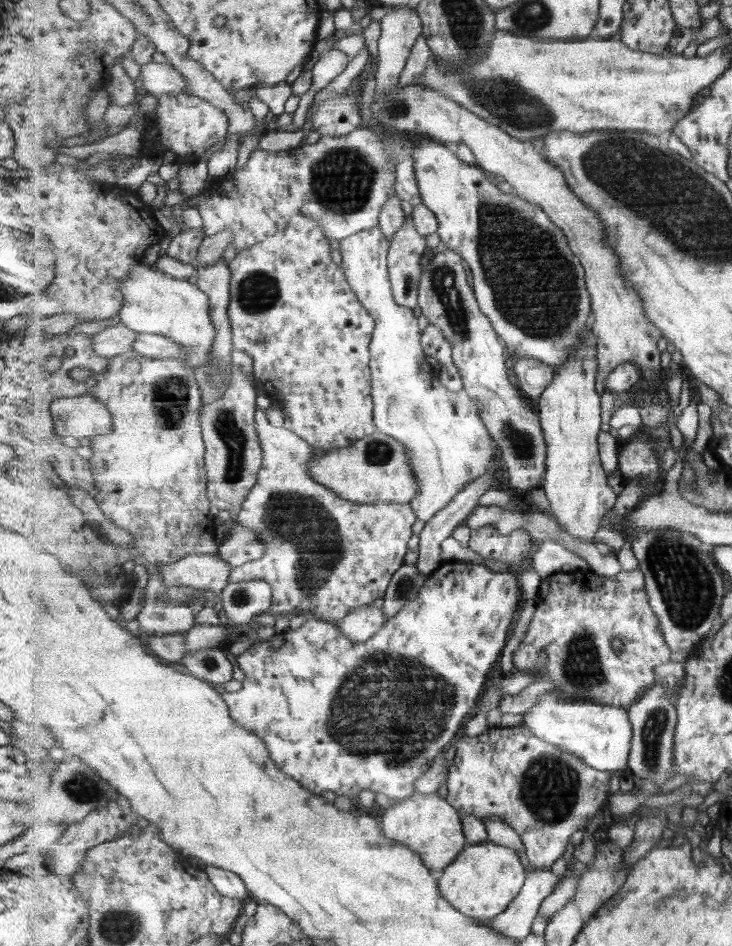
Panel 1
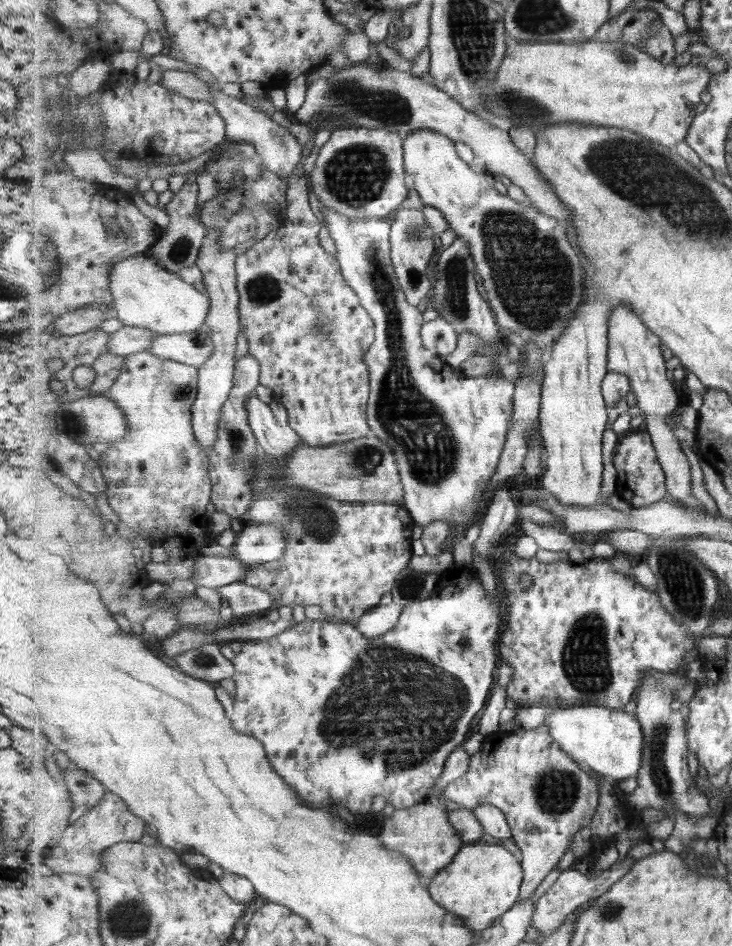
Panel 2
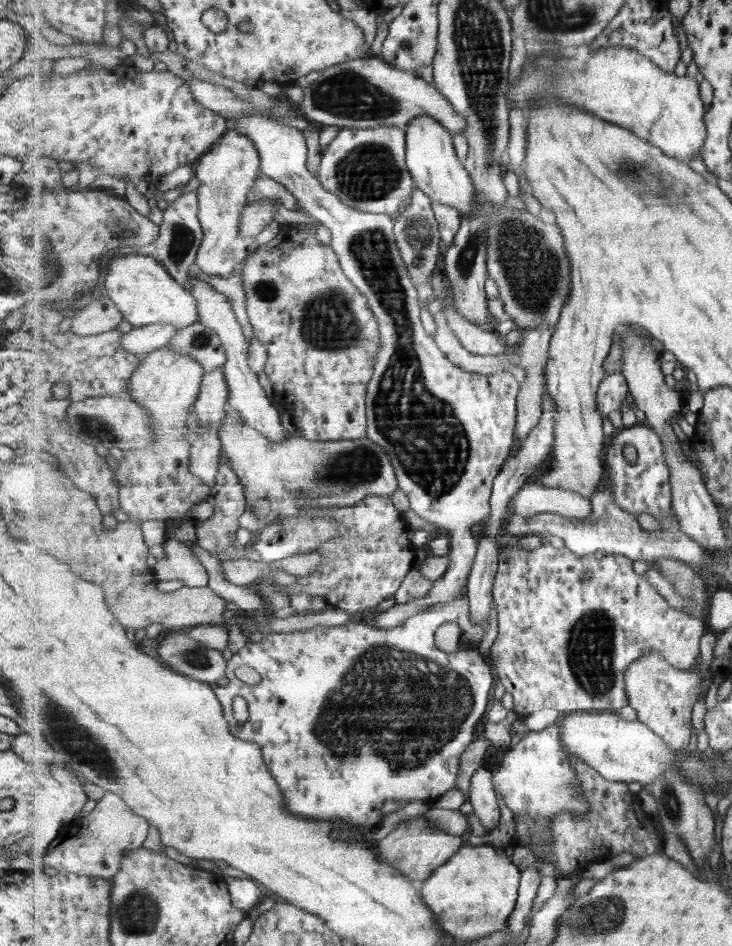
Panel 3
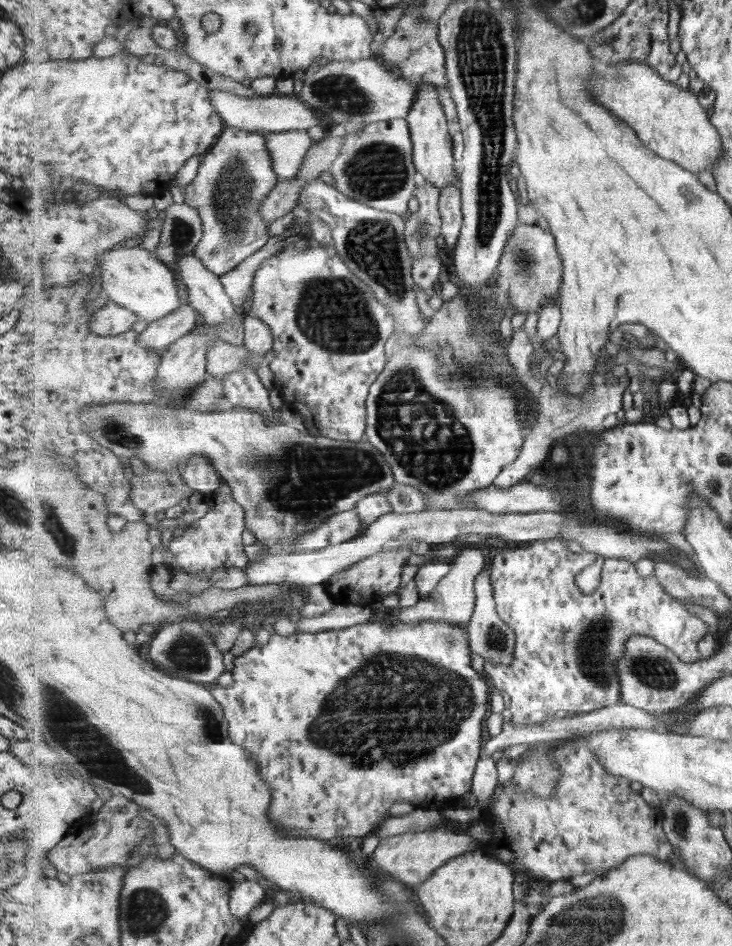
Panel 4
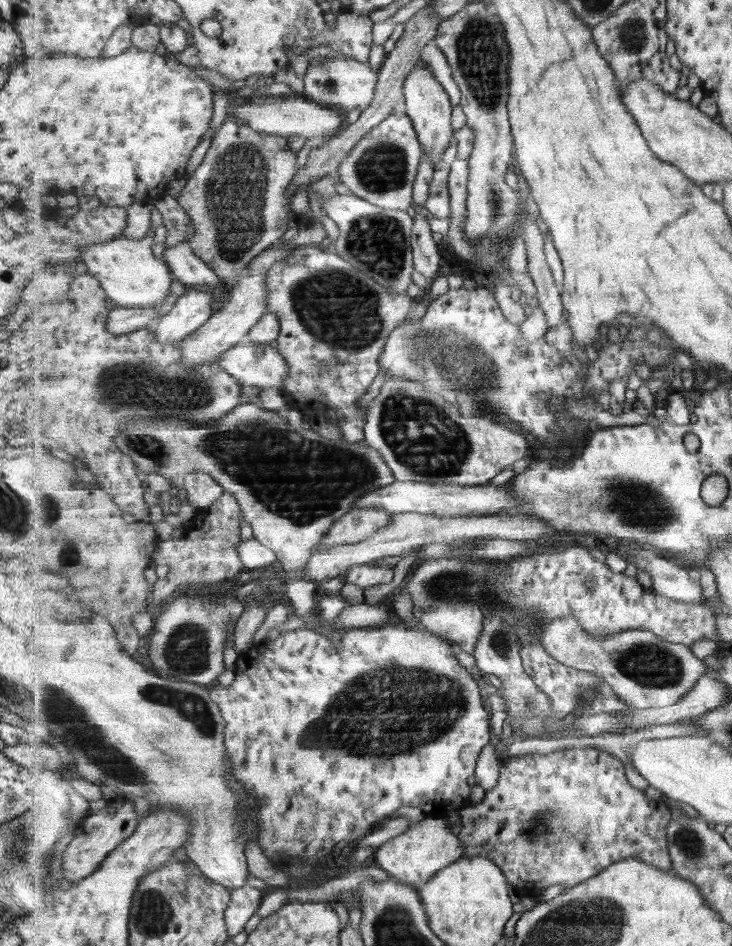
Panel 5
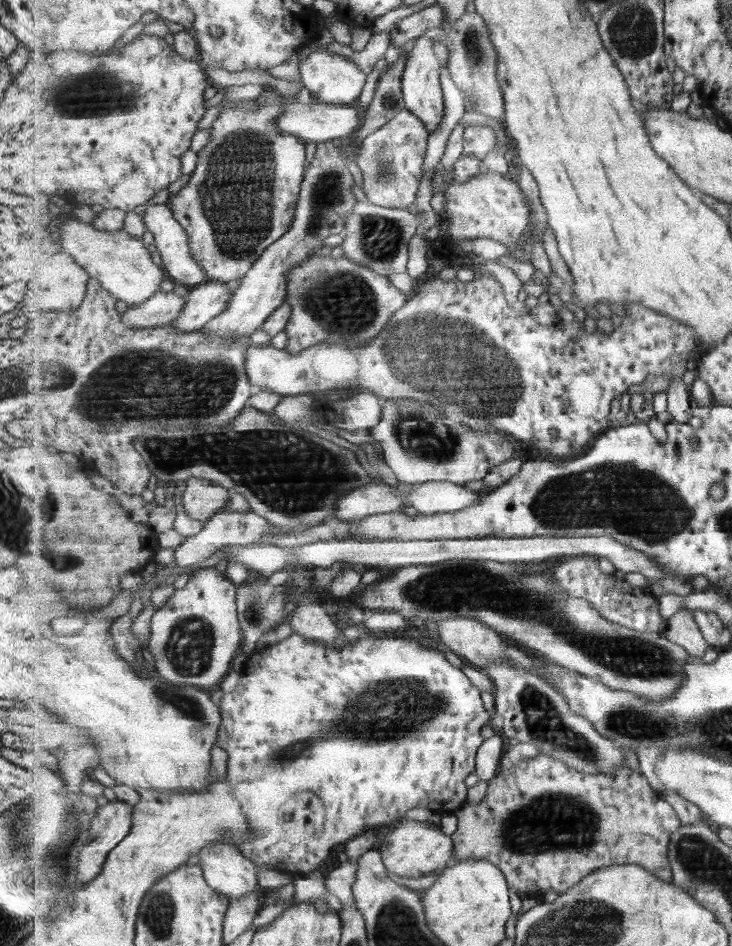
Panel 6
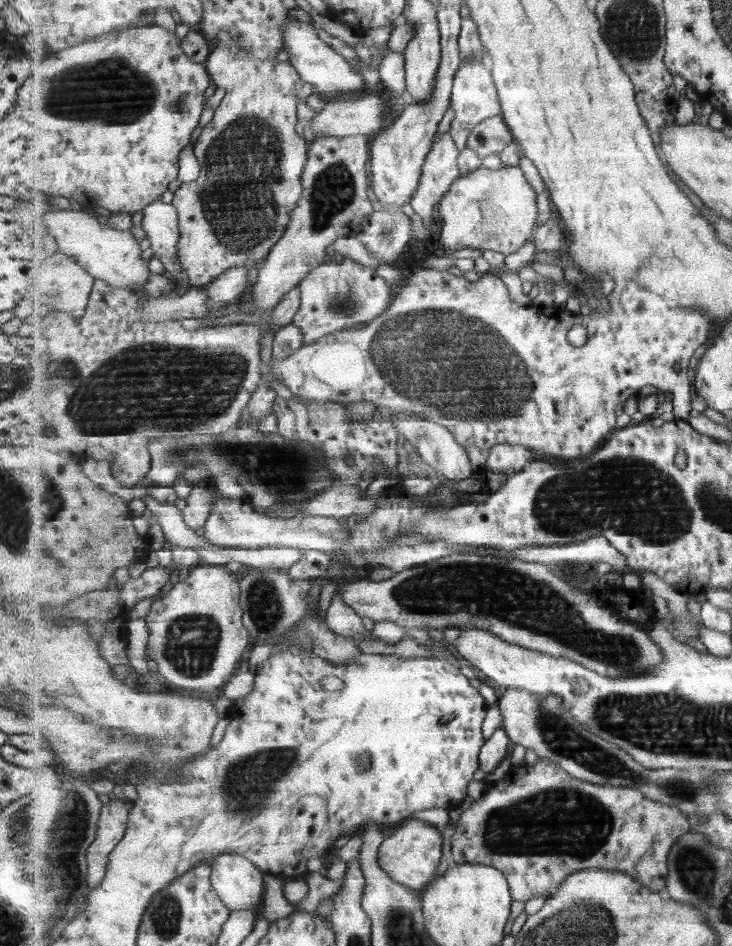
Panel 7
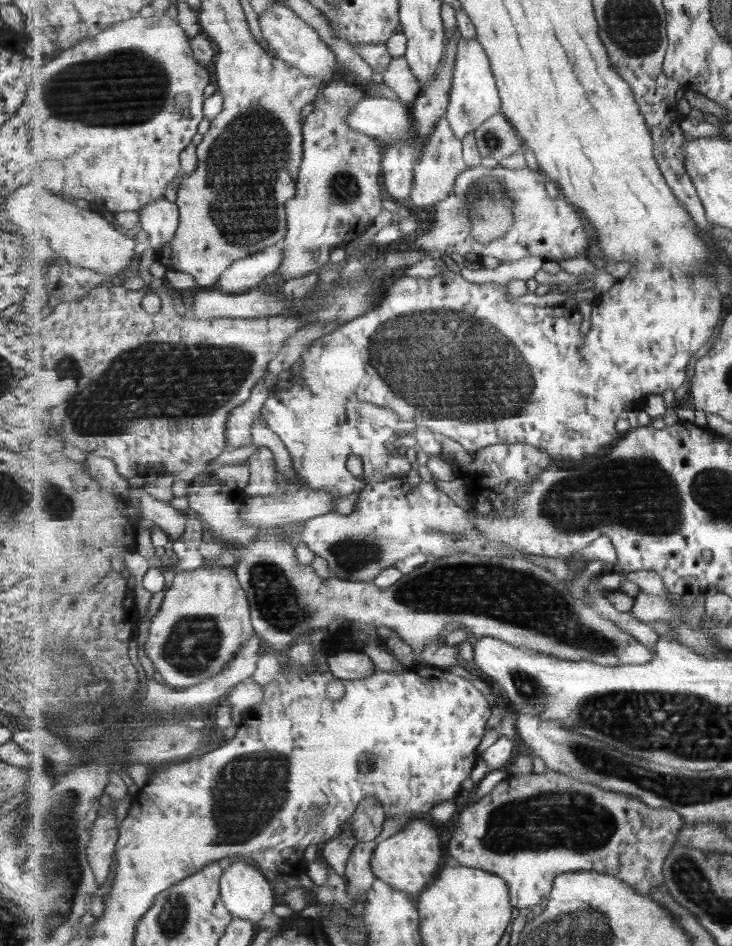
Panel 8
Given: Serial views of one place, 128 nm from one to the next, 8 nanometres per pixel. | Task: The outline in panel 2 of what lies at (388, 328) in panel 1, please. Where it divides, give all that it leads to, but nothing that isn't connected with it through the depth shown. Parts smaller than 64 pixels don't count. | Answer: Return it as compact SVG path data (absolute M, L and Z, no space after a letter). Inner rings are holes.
M324 208L324 220L330 237L336 244L336 257L351 288L360 296L376 324L376 339L367 351L365 361L370 367L370 400L368 422L371 435L386 442L395 450L400 477L404 484L403 506L417 524L426 527L436 520L452 522L456 544L465 541L466 532L479 518L477 510L487 494L488 484L498 472L498 461L503 455L512 417L516 383L502 376L465 378L459 368L453 368L425 346L422 339L423 312L411 306L400 285L391 253L391 219L352 219L337 210Z

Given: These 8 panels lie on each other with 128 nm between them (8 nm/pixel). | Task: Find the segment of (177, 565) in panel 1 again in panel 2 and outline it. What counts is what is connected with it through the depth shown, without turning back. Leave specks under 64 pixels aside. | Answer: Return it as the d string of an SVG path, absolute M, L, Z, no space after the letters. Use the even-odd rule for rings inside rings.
M201 556L191 582L195 586L218 589L246 578L248 565L237 557Z

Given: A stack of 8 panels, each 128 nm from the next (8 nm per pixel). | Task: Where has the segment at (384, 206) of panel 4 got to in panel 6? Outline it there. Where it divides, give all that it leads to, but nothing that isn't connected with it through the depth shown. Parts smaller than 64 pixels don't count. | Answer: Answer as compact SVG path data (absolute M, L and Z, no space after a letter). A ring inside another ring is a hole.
M405 108L383 128L364 138L357 147L356 165L363 177L362 190L370 203L393 209L416 204L431 133L422 118Z

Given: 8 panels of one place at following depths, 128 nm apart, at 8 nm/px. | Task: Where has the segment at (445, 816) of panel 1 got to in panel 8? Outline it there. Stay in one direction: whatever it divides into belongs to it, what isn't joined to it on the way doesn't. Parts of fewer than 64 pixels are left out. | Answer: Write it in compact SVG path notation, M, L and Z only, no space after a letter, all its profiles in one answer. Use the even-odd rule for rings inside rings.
M411 819L401 832L377 845L371 861L372 871L376 878L384 880L396 890L406 893L422 892L435 882L443 851L439 832L423 819Z

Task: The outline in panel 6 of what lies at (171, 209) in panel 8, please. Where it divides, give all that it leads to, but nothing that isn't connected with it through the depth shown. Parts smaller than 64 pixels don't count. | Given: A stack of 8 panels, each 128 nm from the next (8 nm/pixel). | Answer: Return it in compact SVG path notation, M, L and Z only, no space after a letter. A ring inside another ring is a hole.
M164 204L151 205L144 218L147 229L154 236L154 243L162 259L161 265L166 269L167 276L175 283L193 288L209 282L201 265L193 258L191 253L191 239L184 226L175 219L174 212Z

